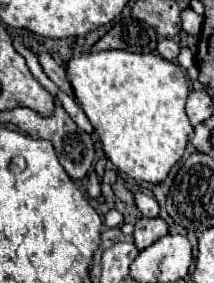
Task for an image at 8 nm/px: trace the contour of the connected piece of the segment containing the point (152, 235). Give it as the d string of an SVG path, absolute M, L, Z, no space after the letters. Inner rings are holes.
M139 218L135 222L135 232L133 232L133 242L137 250L149 248L153 242L163 238L167 234L167 222L163 218Z

